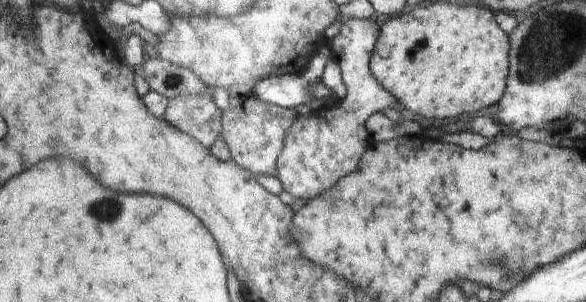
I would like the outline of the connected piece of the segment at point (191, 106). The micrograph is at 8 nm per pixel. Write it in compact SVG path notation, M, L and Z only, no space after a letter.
M176 94L168 100L164 119L169 125L184 132L210 149L220 138L222 130L221 110L208 94Z

